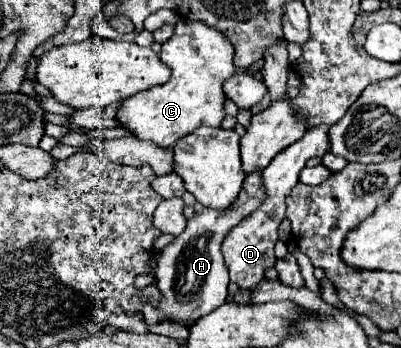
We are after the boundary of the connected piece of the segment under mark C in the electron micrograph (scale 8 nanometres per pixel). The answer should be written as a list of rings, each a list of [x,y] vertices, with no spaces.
[[[178,20],[172,38],[162,44],[160,60],[172,68],[172,78],[162,86],[154,86],[146,92],[138,92],[138,94],[130,96],[118,110],[120,124],[124,128],[132,130],[136,138],[150,140],[162,148],[172,148],[176,144],[176,140],[194,132],[200,126],[218,128],[226,116],[226,112],[224,112],[226,96],[224,96],[222,84],[226,78],[230,78],[236,72],[234,48],[226,40],[226,36],[222,36],[222,32],[218,32],[216,28],[210,28],[208,24],[202,24],[198,20]]]

